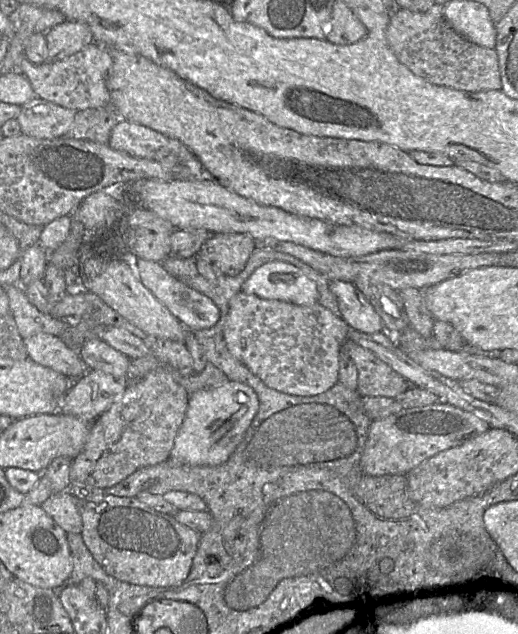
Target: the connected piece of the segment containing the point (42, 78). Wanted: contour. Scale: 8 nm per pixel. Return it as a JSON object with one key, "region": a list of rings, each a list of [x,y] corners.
{"region":[[[93,42],[78,52],[55,62],[34,64],[23,58],[19,64],[20,73],[30,81],[36,97],[62,107],[81,111],[89,108],[110,106],[107,77],[111,67],[111,56],[106,47]]]}

